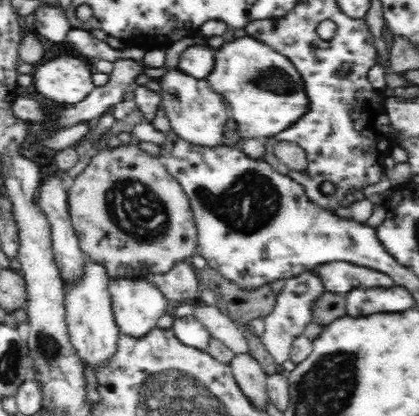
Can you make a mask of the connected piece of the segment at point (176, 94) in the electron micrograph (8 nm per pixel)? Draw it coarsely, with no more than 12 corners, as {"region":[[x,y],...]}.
{"region":[[176,68],[159,80],[172,131],[224,146],[231,109],[206,80]]}

